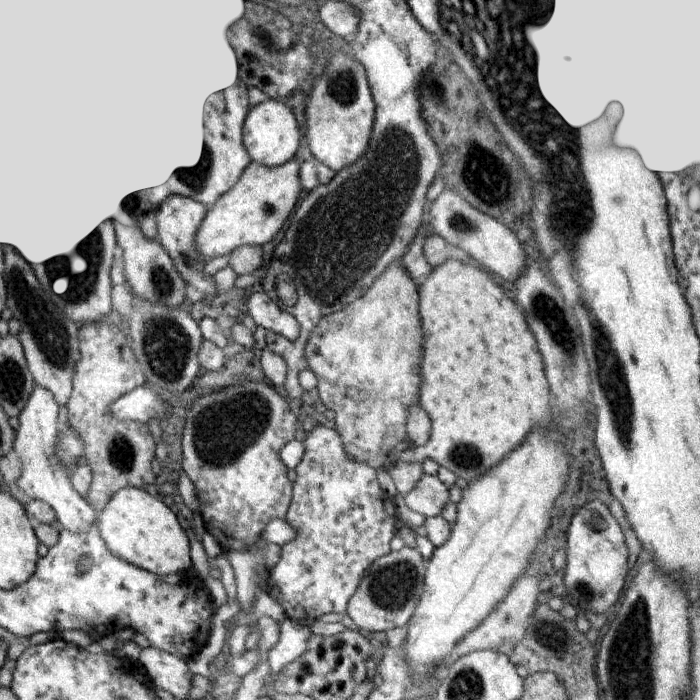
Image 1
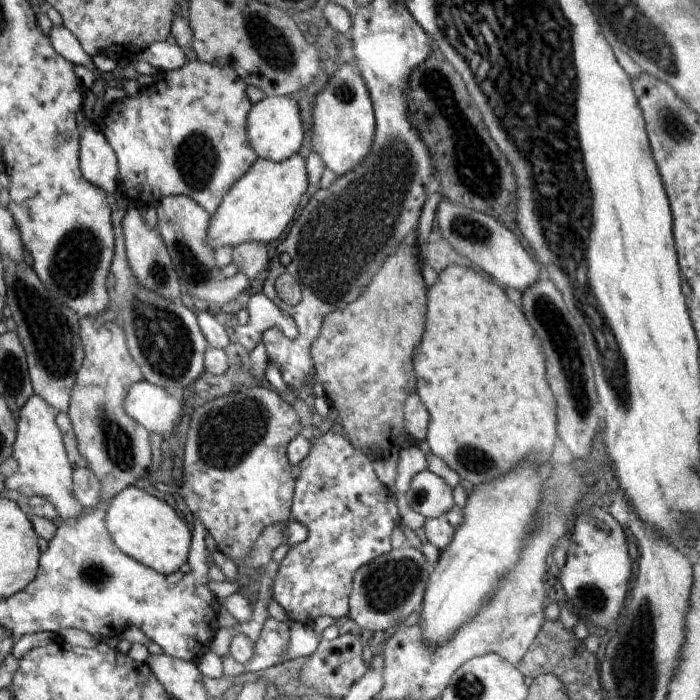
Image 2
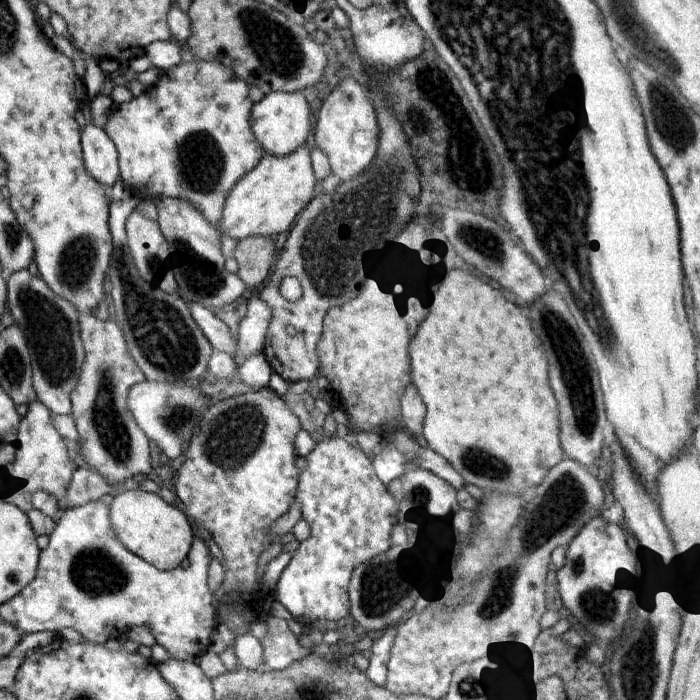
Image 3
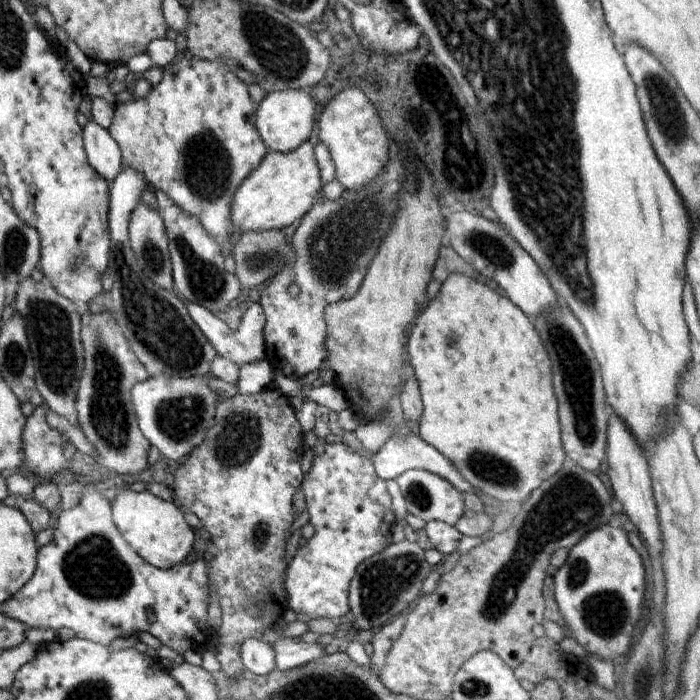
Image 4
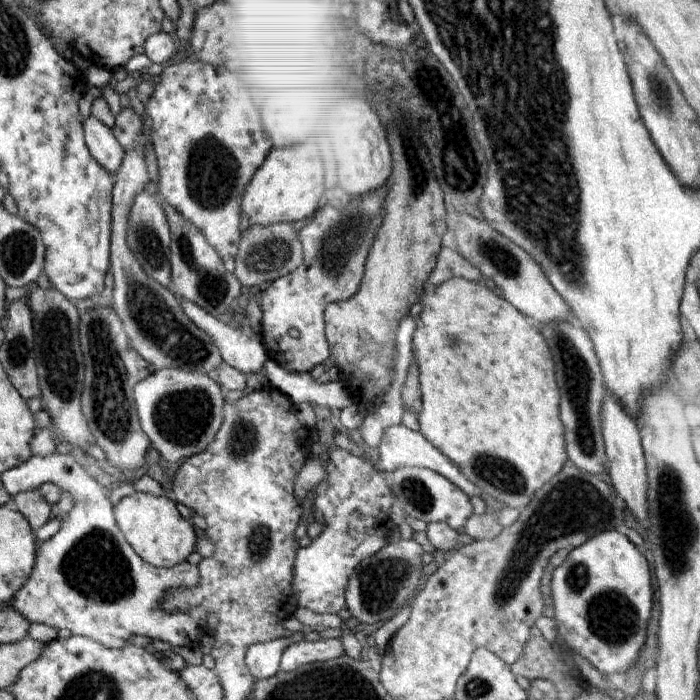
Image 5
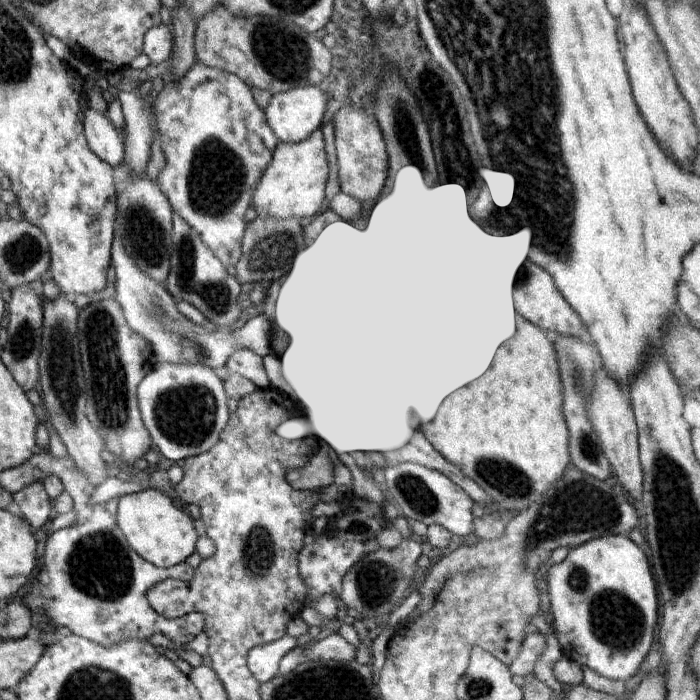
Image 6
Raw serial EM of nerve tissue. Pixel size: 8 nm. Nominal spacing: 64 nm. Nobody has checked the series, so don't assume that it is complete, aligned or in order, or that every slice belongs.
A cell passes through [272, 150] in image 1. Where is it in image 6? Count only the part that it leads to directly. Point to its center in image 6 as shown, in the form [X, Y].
[294, 116]

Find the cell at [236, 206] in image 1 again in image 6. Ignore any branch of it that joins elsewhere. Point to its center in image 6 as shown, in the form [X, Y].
[295, 185]

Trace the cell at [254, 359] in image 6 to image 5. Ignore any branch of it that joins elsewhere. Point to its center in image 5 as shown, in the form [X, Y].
[242, 348]

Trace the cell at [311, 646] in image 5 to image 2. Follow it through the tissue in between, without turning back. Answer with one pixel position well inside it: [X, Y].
[273, 641]

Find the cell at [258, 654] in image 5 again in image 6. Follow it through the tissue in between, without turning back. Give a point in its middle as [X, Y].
[263, 662]

